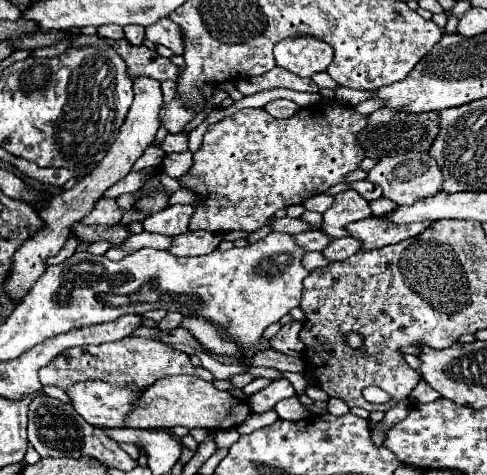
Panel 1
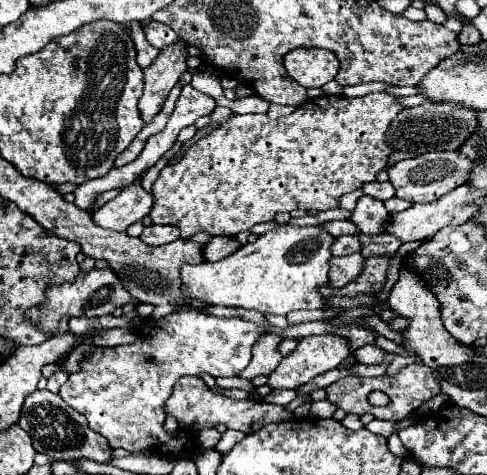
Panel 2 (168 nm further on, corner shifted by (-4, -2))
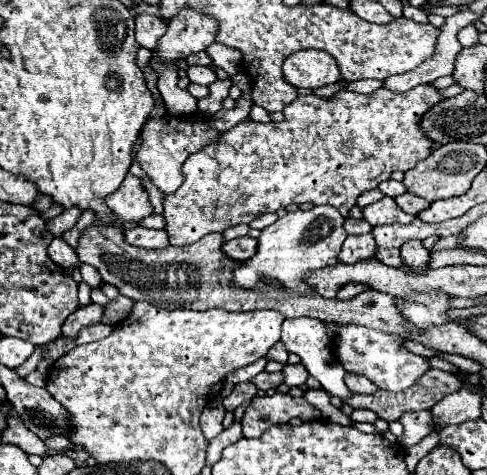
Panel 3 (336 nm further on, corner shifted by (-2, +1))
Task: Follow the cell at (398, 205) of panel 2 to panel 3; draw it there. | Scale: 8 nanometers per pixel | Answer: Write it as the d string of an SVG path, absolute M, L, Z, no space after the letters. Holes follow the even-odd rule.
M401 194L399 198L395 198L395 202L399 204L399 208L403 208L403 212L413 214L413 216L417 216L419 212L429 208L427 200L421 200L419 196L413 196L413 194Z

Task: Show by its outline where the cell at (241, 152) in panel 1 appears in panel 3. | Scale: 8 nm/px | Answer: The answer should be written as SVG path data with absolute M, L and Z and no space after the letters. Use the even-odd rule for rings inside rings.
M421 84L407 92L391 92L381 88L375 94L357 94L343 90L331 100L315 94L297 96L297 100L283 110L283 122L239 122L229 132L223 132L223 138L219 138L217 144L205 146L185 160L185 182L173 196L165 198L163 216L167 220L169 244L193 244L211 232L223 232L237 224L249 224L257 216L277 212L289 204L329 204L349 218L349 210L355 206L361 192L377 188L377 184L389 180L395 170L411 170L419 160L425 160L427 154L431 154L433 142L423 136L419 122L429 108L443 100L445 98L431 84Z

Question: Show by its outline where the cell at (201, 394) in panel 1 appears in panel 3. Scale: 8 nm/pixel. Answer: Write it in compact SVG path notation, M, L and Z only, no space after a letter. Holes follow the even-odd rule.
M277 392L273 396L255 396L241 418L243 436L245 438L261 436L267 428L283 422L287 424L291 418L311 422L321 418L321 412L315 406L311 406L305 398L293 398L289 394Z

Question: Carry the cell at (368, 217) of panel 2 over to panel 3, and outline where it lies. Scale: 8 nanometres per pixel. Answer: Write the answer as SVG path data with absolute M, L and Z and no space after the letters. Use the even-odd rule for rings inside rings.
M383 198L375 204L369 204L363 208L363 218L371 226L383 226L383 224L409 224L415 220L413 214L403 212L393 198Z

